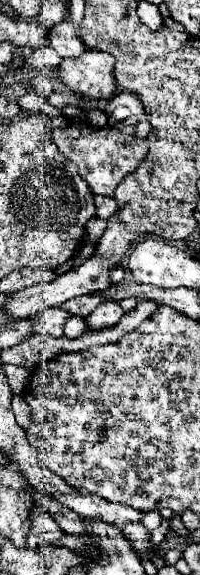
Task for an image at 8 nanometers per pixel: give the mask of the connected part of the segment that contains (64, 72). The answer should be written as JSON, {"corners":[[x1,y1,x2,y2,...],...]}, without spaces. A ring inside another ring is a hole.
{"corners":[[88,51,80,59,64,59,58,65,58,77,82,101,110,99,116,91,112,65,112,55]]}

